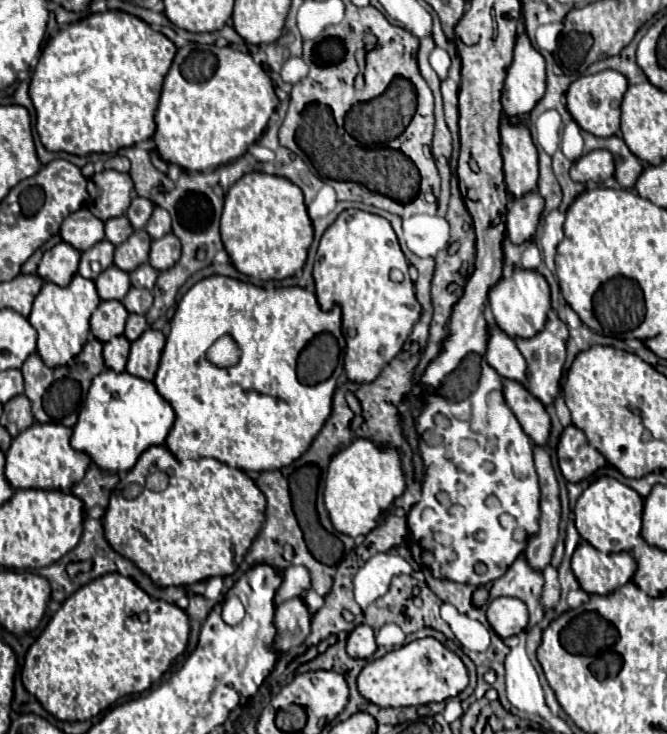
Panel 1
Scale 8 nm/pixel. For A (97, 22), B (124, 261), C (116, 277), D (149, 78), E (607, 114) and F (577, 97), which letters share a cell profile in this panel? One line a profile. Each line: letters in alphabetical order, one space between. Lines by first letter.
A D
B
C
E F

